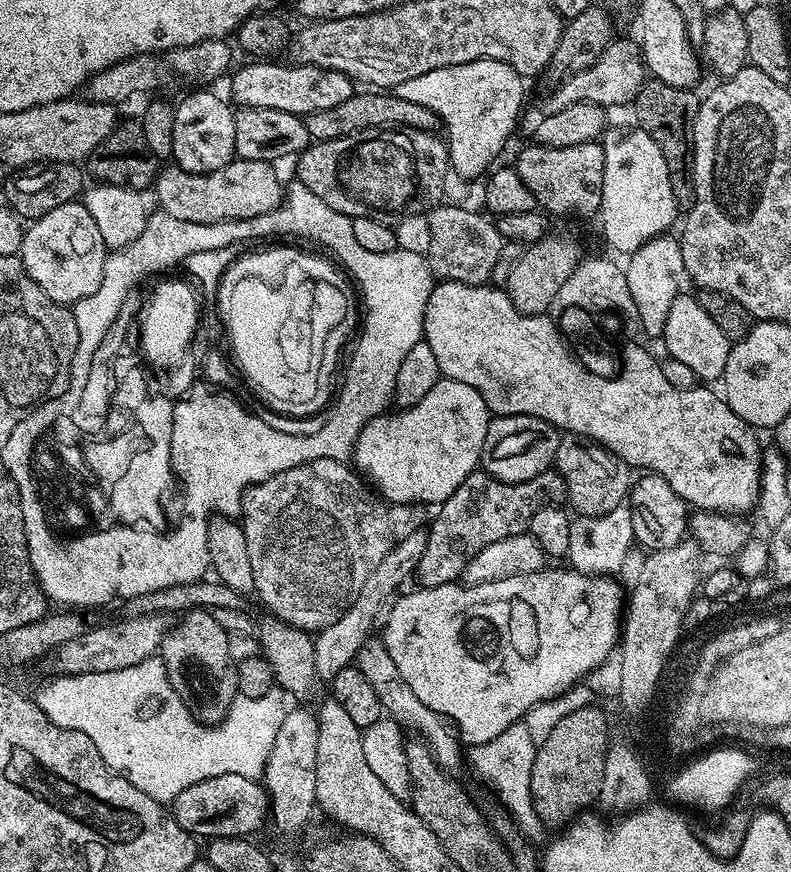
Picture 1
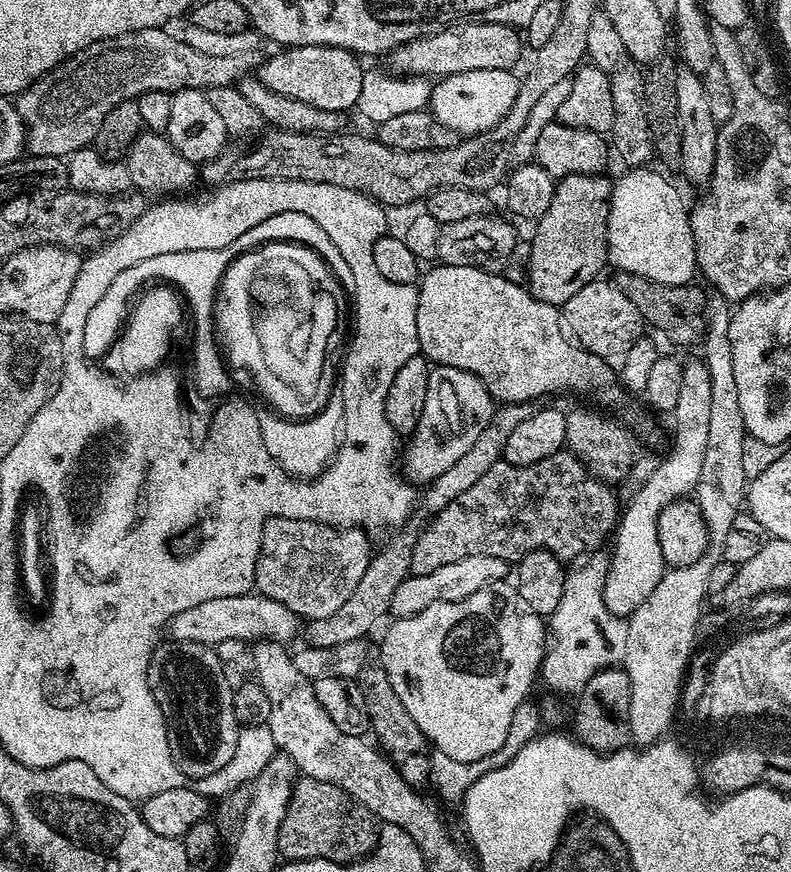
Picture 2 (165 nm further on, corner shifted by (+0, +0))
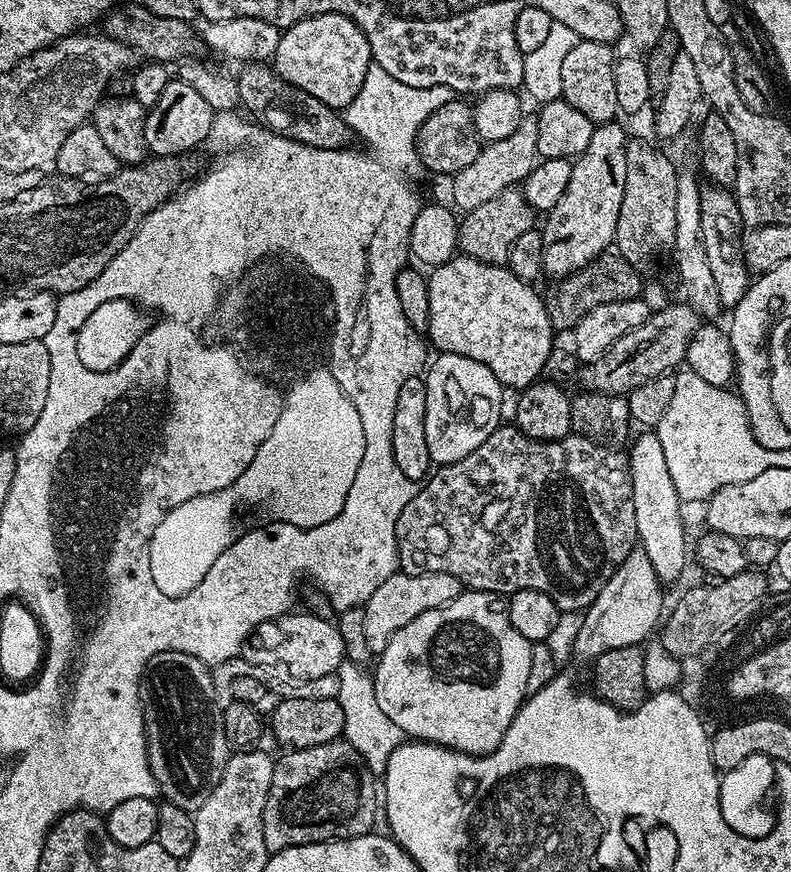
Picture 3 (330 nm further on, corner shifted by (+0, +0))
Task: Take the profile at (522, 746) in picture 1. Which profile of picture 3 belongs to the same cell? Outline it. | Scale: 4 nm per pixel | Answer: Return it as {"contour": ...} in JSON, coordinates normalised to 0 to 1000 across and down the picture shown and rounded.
{"contour":[[[436,757],[430,761],[425,774],[429,776],[429,789],[425,802],[432,812],[435,842],[434,847],[442,851],[448,860],[458,866],[472,889],[480,890],[491,877],[492,867],[511,851],[512,843],[506,834],[478,811],[473,797],[470,775],[456,763]]]}

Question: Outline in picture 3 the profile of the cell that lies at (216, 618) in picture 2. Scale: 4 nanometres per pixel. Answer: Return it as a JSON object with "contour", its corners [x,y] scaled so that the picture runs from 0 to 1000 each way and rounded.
{"contour":[[[370,700],[350,711],[331,713],[314,731],[306,751],[308,756],[322,761],[325,767],[345,766],[369,780],[393,782],[425,773],[430,761],[437,757],[435,737],[424,714],[418,710],[410,710],[415,709],[389,700]]]}

